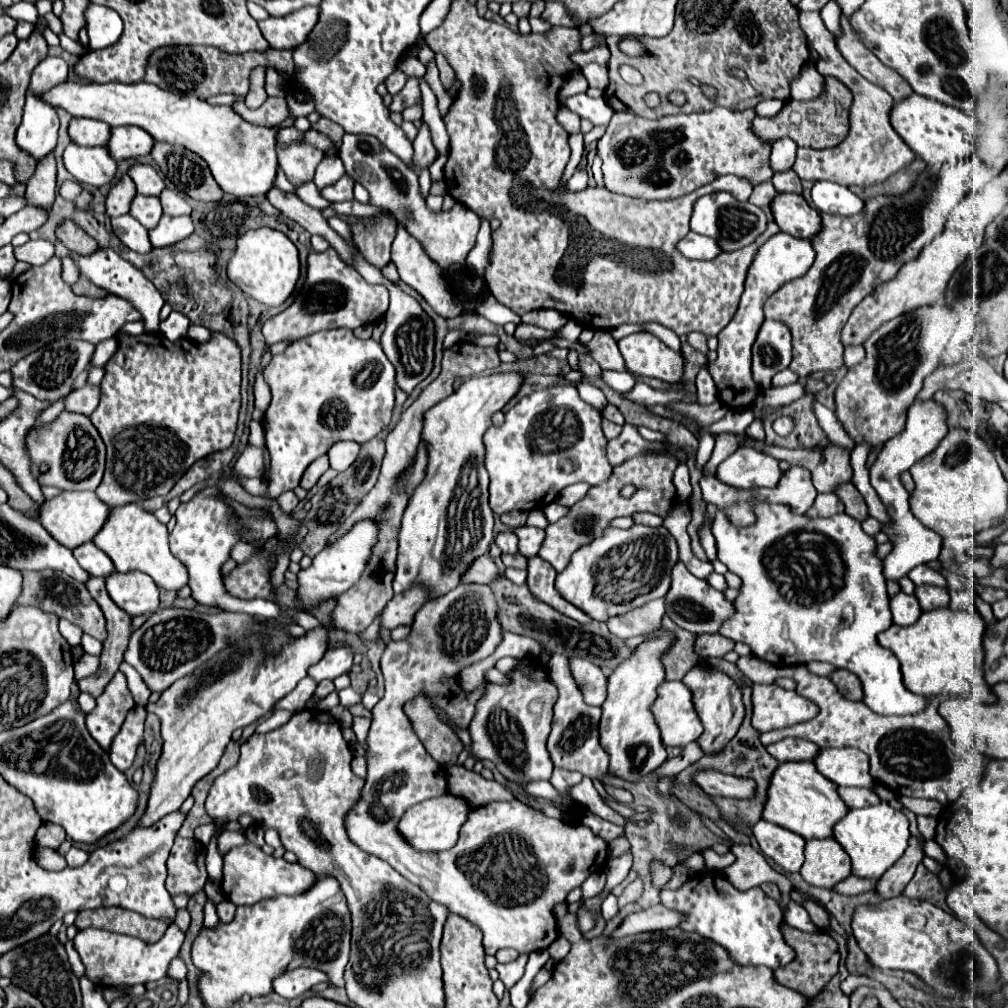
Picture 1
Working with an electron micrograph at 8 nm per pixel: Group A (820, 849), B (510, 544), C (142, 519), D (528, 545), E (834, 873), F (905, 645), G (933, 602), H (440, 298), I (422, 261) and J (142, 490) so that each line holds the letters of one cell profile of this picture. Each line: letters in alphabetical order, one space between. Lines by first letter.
A E
B
C
D
F
G
H I
J

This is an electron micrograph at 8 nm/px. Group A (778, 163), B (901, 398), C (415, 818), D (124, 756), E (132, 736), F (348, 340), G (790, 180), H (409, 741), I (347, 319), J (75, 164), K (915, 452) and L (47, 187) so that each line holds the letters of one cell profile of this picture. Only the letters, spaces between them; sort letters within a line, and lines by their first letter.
A
B
C
D E
F
G
H
I
J
K
L

